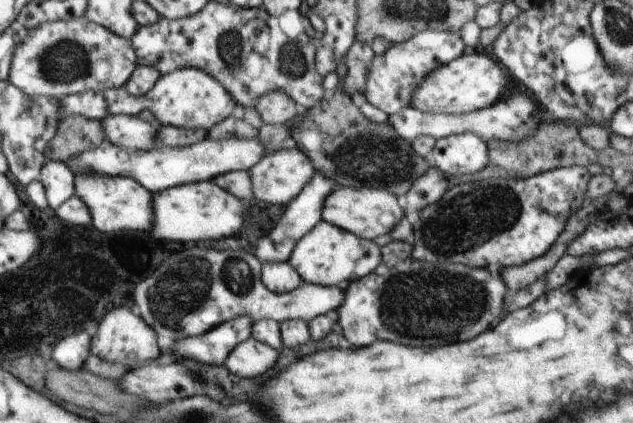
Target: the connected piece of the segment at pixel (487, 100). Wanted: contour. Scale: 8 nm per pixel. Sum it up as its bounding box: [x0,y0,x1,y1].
[410,49,513,115]

